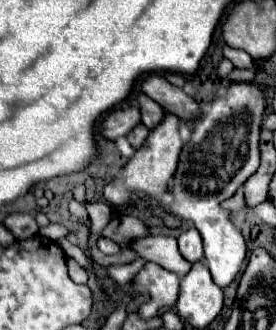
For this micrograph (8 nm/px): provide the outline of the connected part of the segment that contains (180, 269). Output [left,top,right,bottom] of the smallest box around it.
[131,234,191,278]

